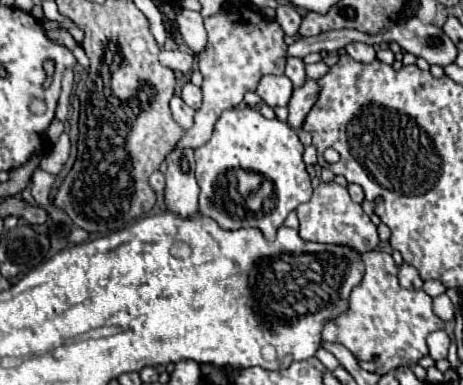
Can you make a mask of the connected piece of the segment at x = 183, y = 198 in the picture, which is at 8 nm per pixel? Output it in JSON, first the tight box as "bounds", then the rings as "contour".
{"bounds":[164,150,198,218],"contour":[[[172,150],[166,156],[166,188],[164,204],[166,210],[182,218],[192,218],[198,214],[198,182],[194,176],[194,150]]]}

